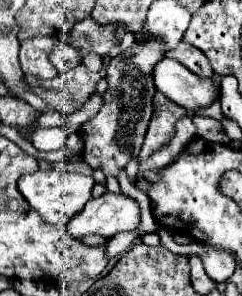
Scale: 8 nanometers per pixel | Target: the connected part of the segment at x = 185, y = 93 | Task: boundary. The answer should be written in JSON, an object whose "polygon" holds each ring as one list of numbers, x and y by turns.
{"polygon":[[163,57,161,63,157,63,153,69,153,79,155,87,163,95,191,113,199,113,201,109,221,101,221,89,213,83,211,77,201,77,179,61,167,57]]}

